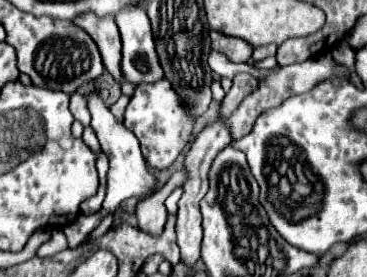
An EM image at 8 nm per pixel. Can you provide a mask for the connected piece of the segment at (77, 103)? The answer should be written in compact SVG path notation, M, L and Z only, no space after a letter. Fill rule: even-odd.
M75 93L73 97L71 97L71 113L73 113L73 117L77 119L77 121L81 121L83 125L89 125L89 109L87 109L87 101L85 101L85 97L83 95L79 95L79 93Z

